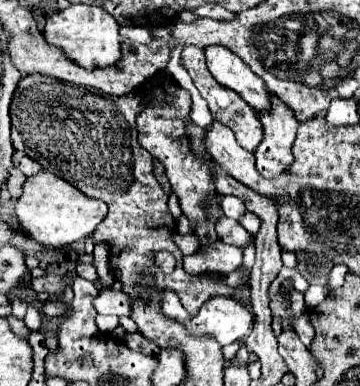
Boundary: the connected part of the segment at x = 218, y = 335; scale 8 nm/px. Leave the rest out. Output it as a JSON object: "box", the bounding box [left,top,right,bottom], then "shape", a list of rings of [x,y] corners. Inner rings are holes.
{"box":[159,289,253,345],"shape":[[[163,289],[161,291],[161,303],[159,305],[161,305],[161,311],[165,313],[165,317],[181,323],[191,337],[211,337],[219,345],[229,345],[229,343],[235,343],[237,339],[243,339],[245,335],[249,335],[251,325],[253,325],[253,313],[243,303],[239,303],[235,299],[229,299],[229,297],[221,297],[221,295],[219,297],[211,297],[201,307],[201,311],[197,315],[193,315],[193,317],[185,311],[185,307],[181,305],[179,295],[175,291]]]}

